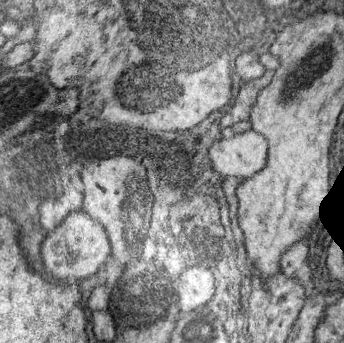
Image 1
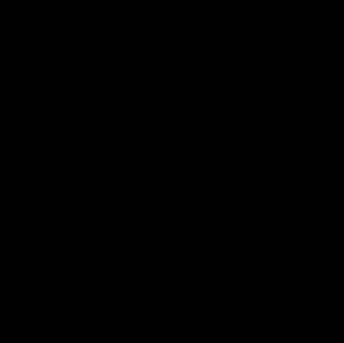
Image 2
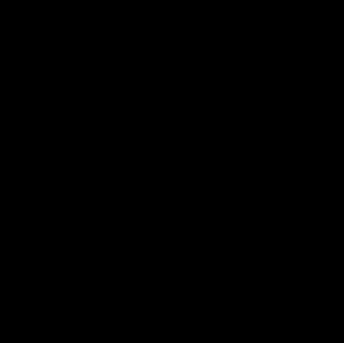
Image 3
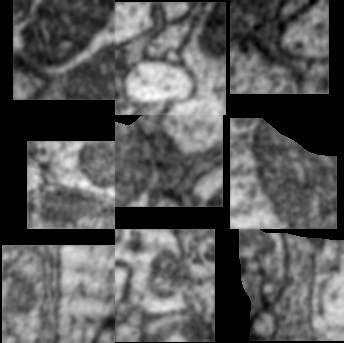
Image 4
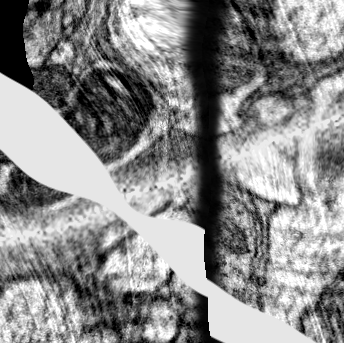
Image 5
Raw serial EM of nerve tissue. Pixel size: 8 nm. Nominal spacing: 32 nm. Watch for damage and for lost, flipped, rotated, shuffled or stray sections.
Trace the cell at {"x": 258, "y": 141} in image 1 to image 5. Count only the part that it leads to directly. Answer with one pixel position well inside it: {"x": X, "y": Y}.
{"x": 261, "y": 171}

